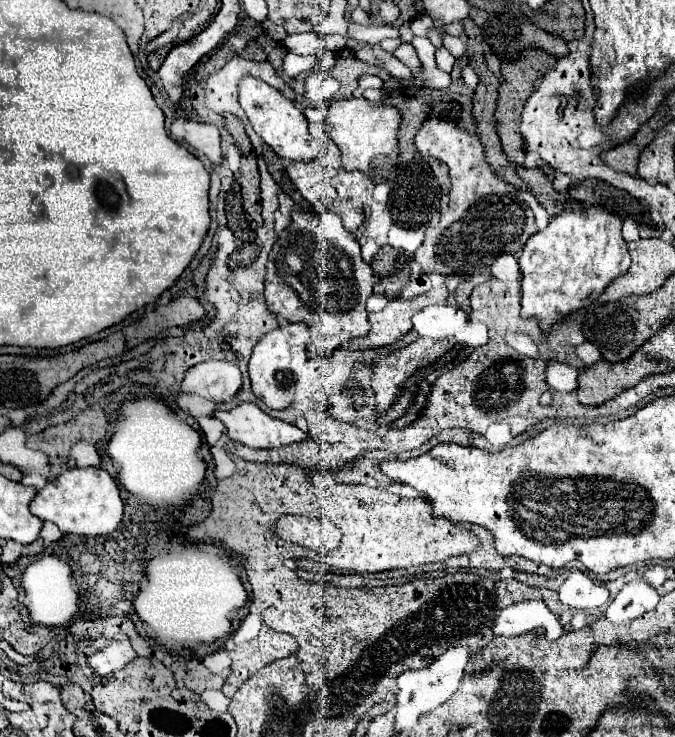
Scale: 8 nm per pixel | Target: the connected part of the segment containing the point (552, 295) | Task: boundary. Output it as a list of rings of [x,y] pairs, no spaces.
[[[590,206],[586,210],[564,210],[550,218],[548,226],[528,238],[524,244],[518,264],[522,272],[522,318],[536,316],[540,320],[540,328],[548,330],[562,316],[594,302],[604,288],[620,274],[624,274],[630,266],[630,254],[626,248],[626,240],[620,234],[622,218],[604,206]]]

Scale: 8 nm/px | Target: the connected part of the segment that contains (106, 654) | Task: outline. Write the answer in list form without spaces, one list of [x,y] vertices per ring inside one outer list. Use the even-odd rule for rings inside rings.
[[[122,634],[122,636],[116,636],[112,644],[98,650],[94,656],[90,656],[88,666],[92,666],[96,670],[96,674],[106,676],[106,674],[112,674],[114,670],[124,668],[134,658],[136,658],[136,652],[130,644],[130,638],[126,634]]]

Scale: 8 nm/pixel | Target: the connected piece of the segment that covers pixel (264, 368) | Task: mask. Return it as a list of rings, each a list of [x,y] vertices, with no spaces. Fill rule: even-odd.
[[[286,324],[286,326],[278,326],[272,332],[268,332],[268,336],[262,336],[256,342],[256,348],[252,350],[252,358],[250,358],[250,380],[252,380],[252,392],[266,402],[266,406],[270,408],[286,408],[290,404],[294,404],[294,392],[296,392],[296,372],[300,370],[302,364],[306,364],[308,356],[306,356],[306,344],[310,342],[308,336],[308,326],[306,324]]]

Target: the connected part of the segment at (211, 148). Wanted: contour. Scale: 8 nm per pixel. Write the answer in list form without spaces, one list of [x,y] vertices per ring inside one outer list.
[[[174,120],[170,134],[176,142],[204,154],[212,164],[222,162],[220,134],[214,124],[192,124],[190,120]]]

